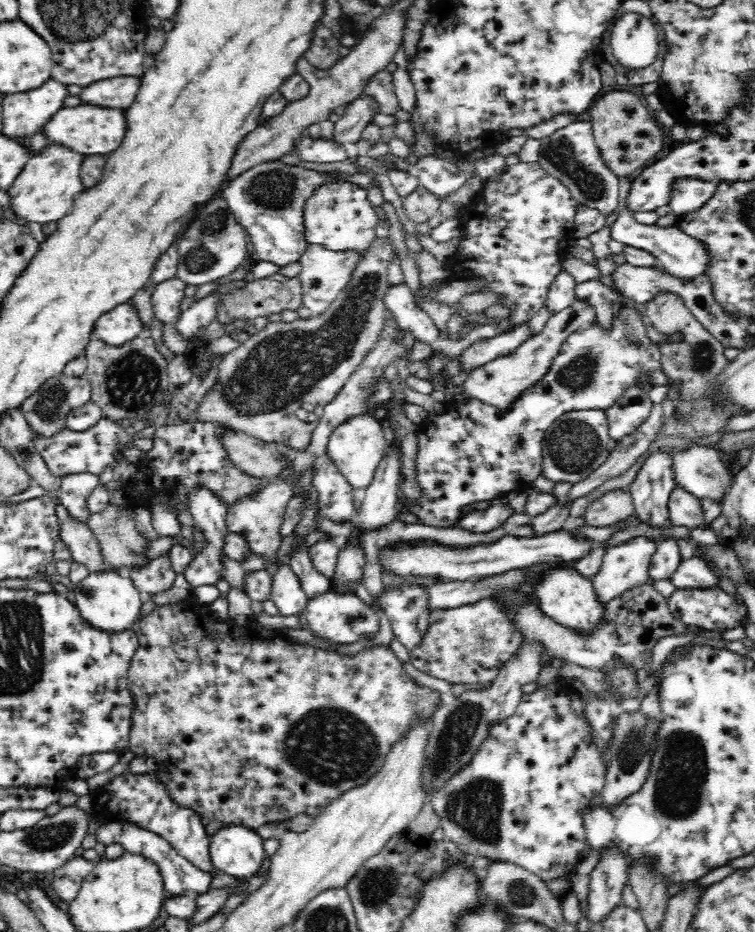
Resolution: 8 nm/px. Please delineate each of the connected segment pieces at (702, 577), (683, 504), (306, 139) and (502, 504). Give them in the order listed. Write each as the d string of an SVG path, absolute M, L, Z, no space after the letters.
M693 556L689 559L683 559L670 579L677 589L685 588L708 588L708 586L717 586L719 584L714 571L708 568L708 565L702 559Z
M677 487L668 500L669 522L672 526L684 526L688 529L704 529L707 524L704 522L701 500L686 493L686 490Z
M310 135L299 137L292 151L304 162L340 162L349 158L344 146L333 139L312 138Z
M507 498L493 499L491 505L484 510L472 511L459 519L458 528L473 534L488 534L504 525L513 516L514 509Z

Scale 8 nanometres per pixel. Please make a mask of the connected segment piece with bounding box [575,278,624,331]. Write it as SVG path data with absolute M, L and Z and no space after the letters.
M591 279L576 285L577 298L586 301L594 309L594 320L590 325L596 323L604 331L612 328L614 317L624 306L619 293L604 285L599 279Z

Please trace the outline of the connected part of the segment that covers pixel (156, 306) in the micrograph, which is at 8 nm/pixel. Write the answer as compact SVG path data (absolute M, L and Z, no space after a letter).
M177 276L154 284L150 301L152 301L154 316L158 318L158 321L163 322L163 324L176 322L182 312L181 302L185 296L184 289L186 286L187 284Z

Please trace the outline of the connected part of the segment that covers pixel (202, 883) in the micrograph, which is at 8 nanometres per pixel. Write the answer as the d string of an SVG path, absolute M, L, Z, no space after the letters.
M90 818L86 834L94 834L97 842L104 844L104 846L116 842L124 848L124 852L144 856L144 858L156 864L160 875L162 875L163 892L167 897L184 894L184 892L201 895L211 890L212 875L210 873L196 868L189 860L180 856L168 841L150 830L144 830L128 821L107 821L105 824L99 824Z

